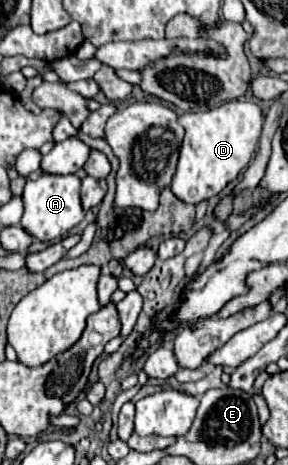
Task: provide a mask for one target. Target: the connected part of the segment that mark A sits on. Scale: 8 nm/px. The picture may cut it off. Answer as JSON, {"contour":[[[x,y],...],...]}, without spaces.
{"contour":[[[40,175],[36,181],[26,181],[22,201],[24,215],[20,227],[36,241],[54,241],[58,237],[66,237],[70,229],[84,219],[84,209],[80,203],[80,179],[76,175]]]}

